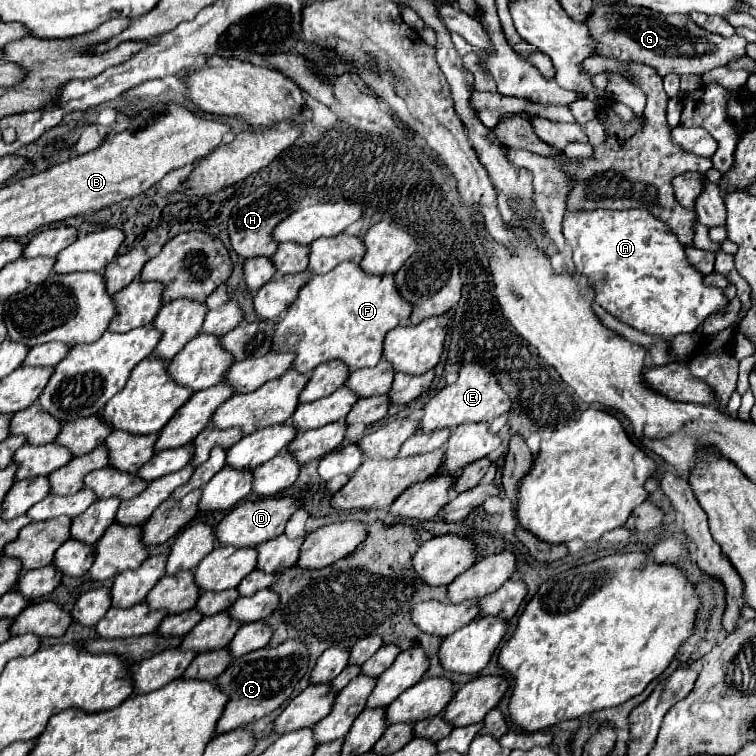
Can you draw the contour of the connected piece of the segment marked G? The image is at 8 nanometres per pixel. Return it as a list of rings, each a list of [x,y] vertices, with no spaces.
[[[597,4],[595,12],[589,16],[587,26],[591,28],[591,36],[597,40],[597,50],[601,56],[605,58],[617,58],[617,60],[633,60],[639,64],[647,64],[651,68],[657,70],[659,76],[667,76],[671,72],[675,74],[705,74],[717,66],[727,66],[731,60],[743,58],[745,56],[745,38],[743,36],[731,36],[731,38],[723,38],[717,34],[711,34],[707,30],[703,30],[701,26],[697,26],[691,16],[683,16],[683,14],[659,14],[655,10],[647,10],[647,8],[629,8],[629,6],[605,6],[605,4]]]

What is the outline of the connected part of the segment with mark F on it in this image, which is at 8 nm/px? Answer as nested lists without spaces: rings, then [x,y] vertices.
[[[343,262],[335,270],[313,276],[307,286],[299,290],[299,298],[291,304],[287,316],[277,324],[275,338],[273,338],[273,352],[295,352],[297,358],[293,362],[293,368],[297,372],[311,372],[319,364],[327,360],[343,360],[351,370],[363,368],[363,366],[377,366],[377,362],[383,356],[383,340],[389,330],[399,326],[403,320],[409,320],[413,306],[397,294],[395,286],[395,276],[393,274],[383,274],[383,276],[373,276],[365,274],[359,264],[353,262]]]

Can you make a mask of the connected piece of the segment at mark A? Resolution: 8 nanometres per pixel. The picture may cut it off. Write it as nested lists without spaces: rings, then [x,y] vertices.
[[[567,210],[563,218],[563,236],[573,248],[577,272],[587,276],[595,288],[595,302],[607,314],[635,330],[669,340],[677,334],[695,332],[711,314],[725,312],[729,306],[721,288],[705,284],[701,272],[689,264],[685,246],[677,240],[677,234],[673,234],[659,218],[653,218],[649,210]]]

